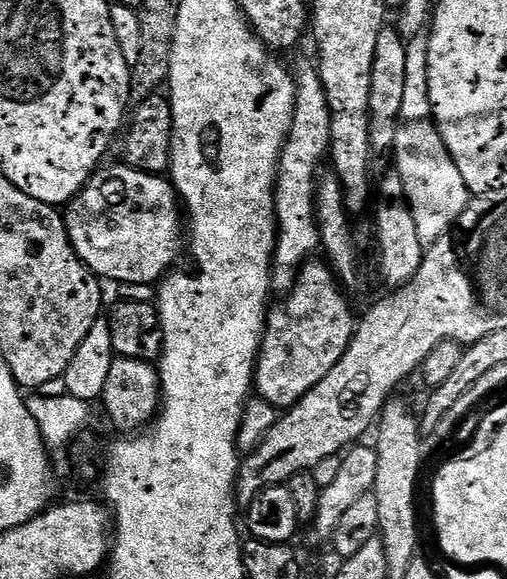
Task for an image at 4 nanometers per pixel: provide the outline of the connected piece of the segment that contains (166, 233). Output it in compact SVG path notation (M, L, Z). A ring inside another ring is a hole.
M121 162L114 168L105 167L98 167L85 187L73 197L70 212L64 213L73 248L77 257L99 278L118 280L121 284L156 285L174 267L172 264L181 252L183 256L183 208L177 189L161 174L140 172Z

